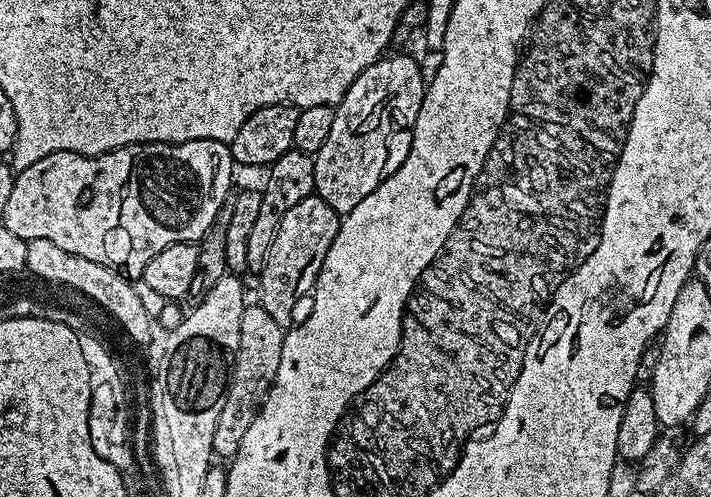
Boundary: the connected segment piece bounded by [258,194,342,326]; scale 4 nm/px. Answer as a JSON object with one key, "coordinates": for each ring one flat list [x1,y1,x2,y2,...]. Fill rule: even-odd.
{"coordinates":[[315,194,302,198,293,208,286,210,282,222,278,222,278,234,274,234,274,242,270,246,270,254,266,254,266,262,258,273,260,280,259,304,274,318,274,322,285,326,291,325,292,311,300,304,300,299,307,297,315,289,316,279,322,270,322,262,326,262,326,254,330,254,330,246,334,246,334,238,340,229,341,213,336,212,321,196]]}

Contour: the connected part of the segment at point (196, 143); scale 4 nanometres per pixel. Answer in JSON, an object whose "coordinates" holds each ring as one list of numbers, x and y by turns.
{"coordinates":[[191,140,177,144,127,144,125,148,103,152,101,156,83,156,77,152,55,152,15,173,10,198,2,210,2,222,10,230,10,234,18,234,18,238,27,241,54,242,54,246,62,246,66,254,90,258,90,262,103,264,115,270,119,275,127,276,129,280,136,282,143,277,146,262,150,262,150,258,154,258,158,250,166,250,166,246,171,244,191,244,199,241,200,237,206,234,222,202,230,194,231,188,228,187,232,184,232,168,234,169,234,161,231,147,217,140]]}

